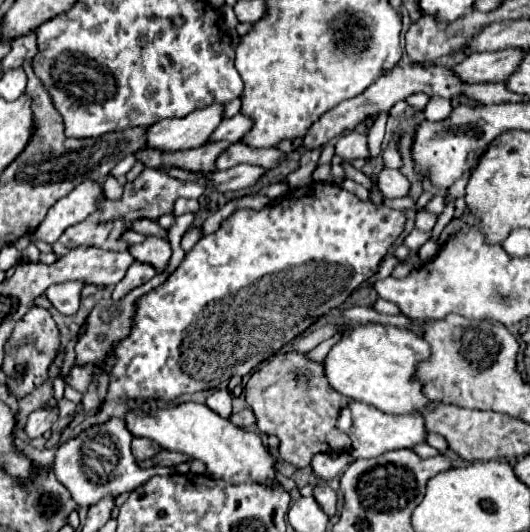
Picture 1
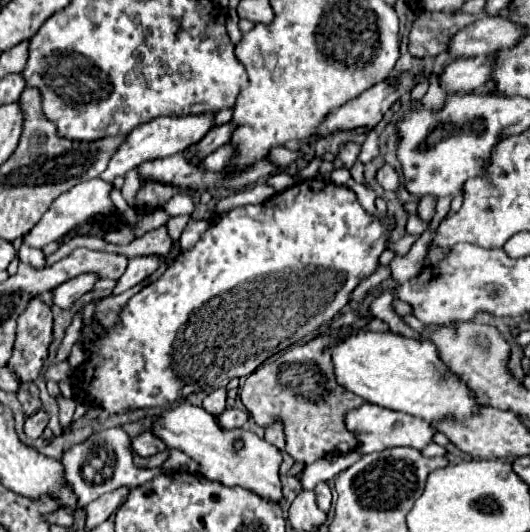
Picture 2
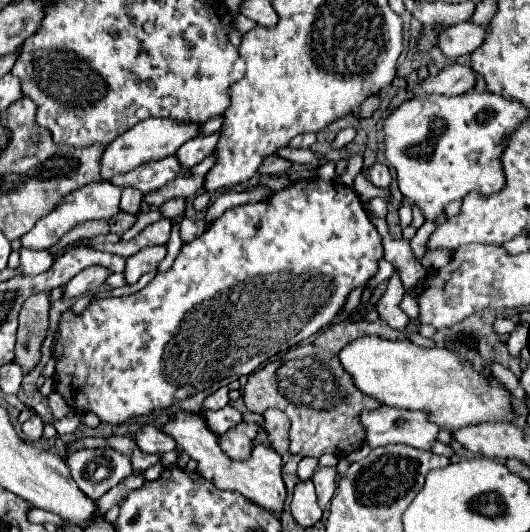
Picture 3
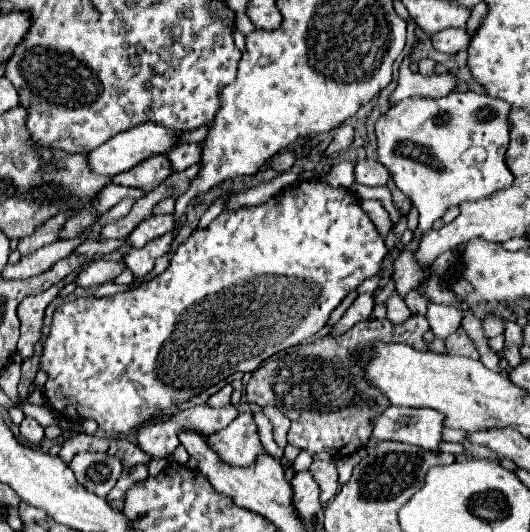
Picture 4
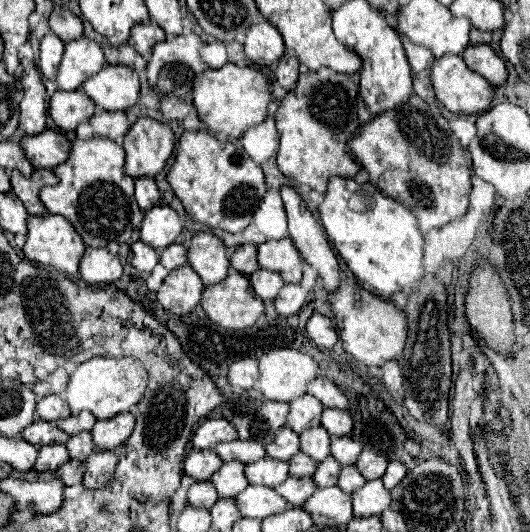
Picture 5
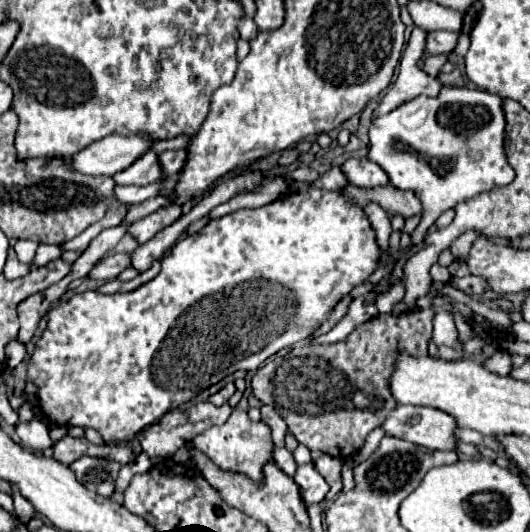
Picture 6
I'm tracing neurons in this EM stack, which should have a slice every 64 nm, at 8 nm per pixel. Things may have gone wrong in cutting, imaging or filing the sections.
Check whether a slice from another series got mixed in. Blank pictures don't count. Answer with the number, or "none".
5

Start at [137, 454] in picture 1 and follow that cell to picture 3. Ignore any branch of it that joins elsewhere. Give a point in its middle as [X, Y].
[151, 440]

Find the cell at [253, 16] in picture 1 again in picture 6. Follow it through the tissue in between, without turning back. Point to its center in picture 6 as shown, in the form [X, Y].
[270, 11]

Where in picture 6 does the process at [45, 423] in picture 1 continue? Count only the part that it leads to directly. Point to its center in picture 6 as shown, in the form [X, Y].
[34, 433]

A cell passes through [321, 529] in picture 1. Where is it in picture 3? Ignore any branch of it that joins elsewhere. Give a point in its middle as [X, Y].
[306, 512]

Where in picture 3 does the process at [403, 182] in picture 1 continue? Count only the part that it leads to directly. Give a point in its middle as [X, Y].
[380, 175]

